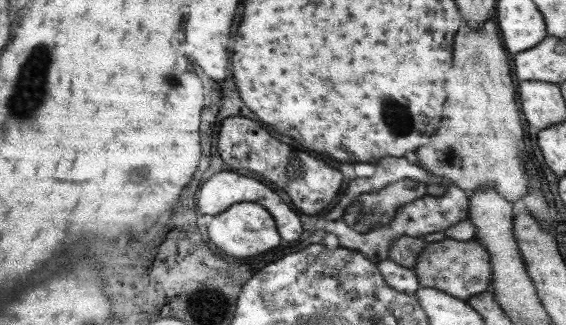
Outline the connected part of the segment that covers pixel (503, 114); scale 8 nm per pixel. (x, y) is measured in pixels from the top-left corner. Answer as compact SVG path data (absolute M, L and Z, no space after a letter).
M493 18L477 29L466 22L462 24L462 32L454 40L453 66L446 80L444 122L426 146L418 147L415 162L450 179L468 195L480 187L494 187L514 204L528 192L529 178L520 168L528 154L504 45Z

